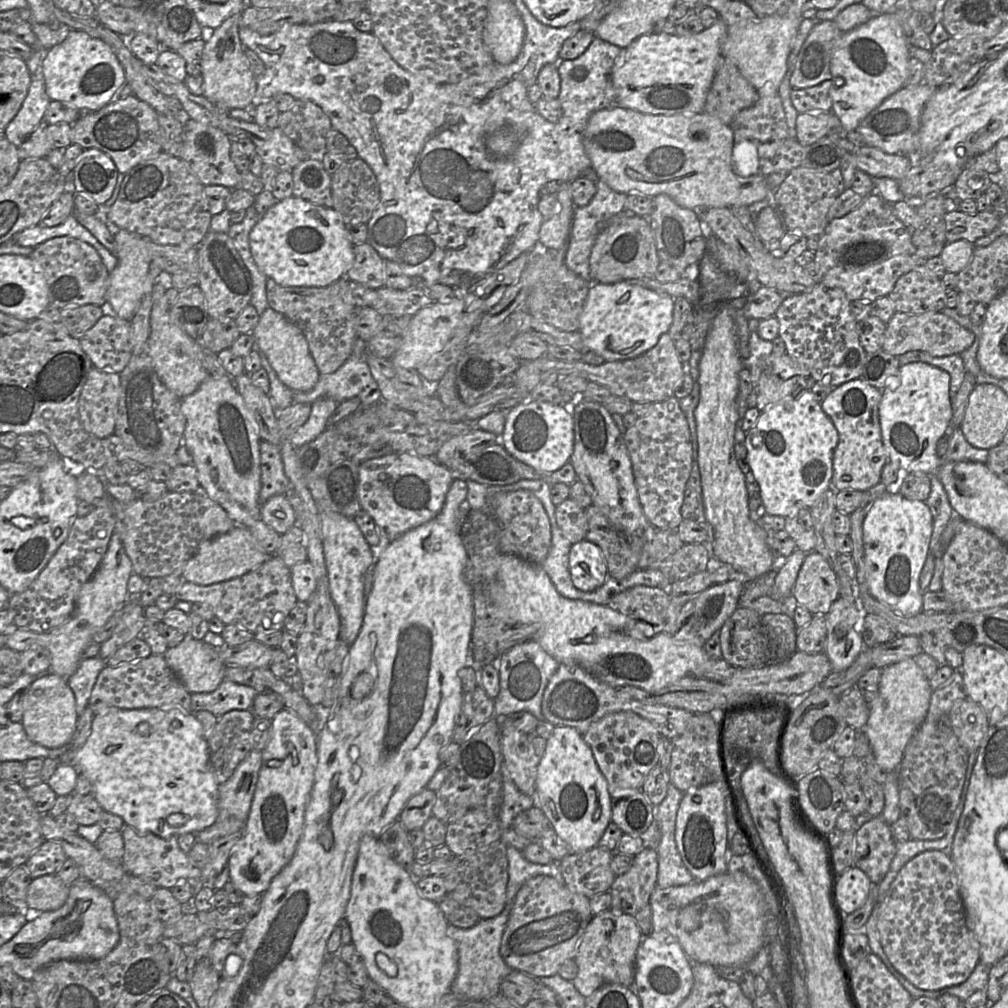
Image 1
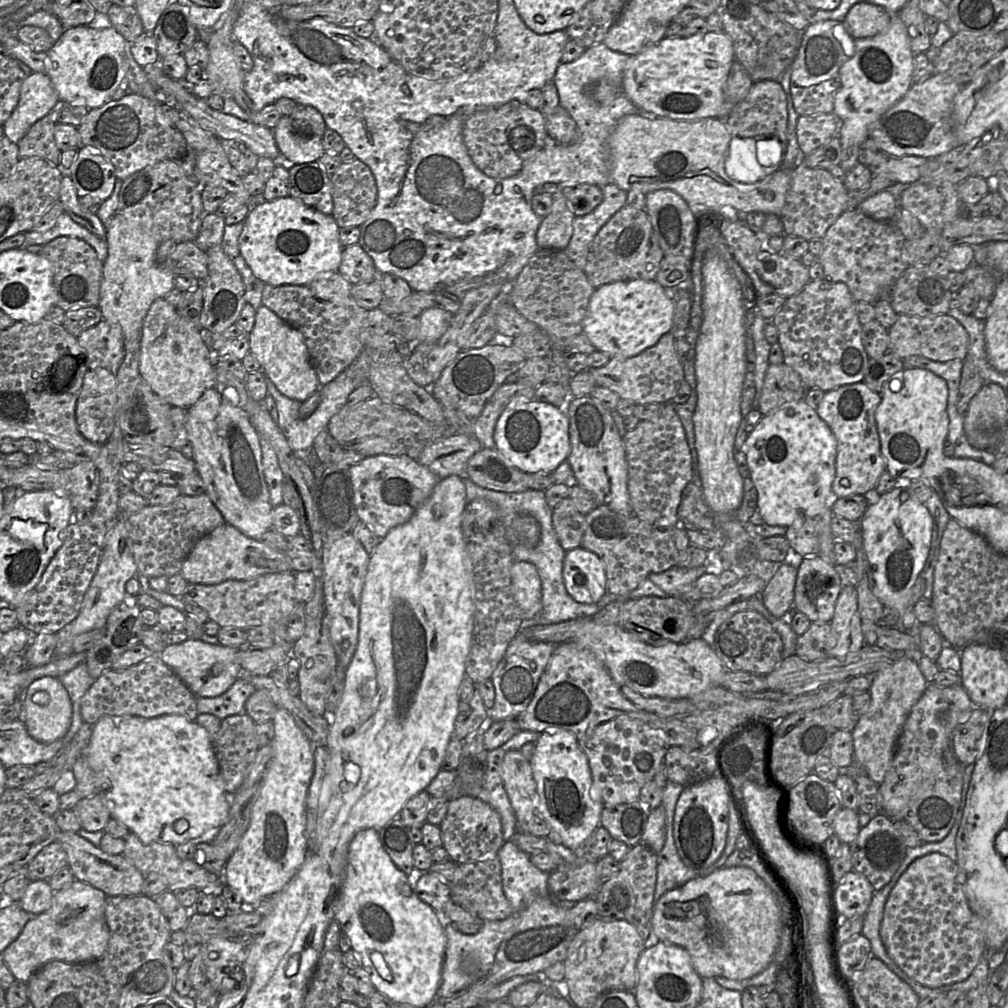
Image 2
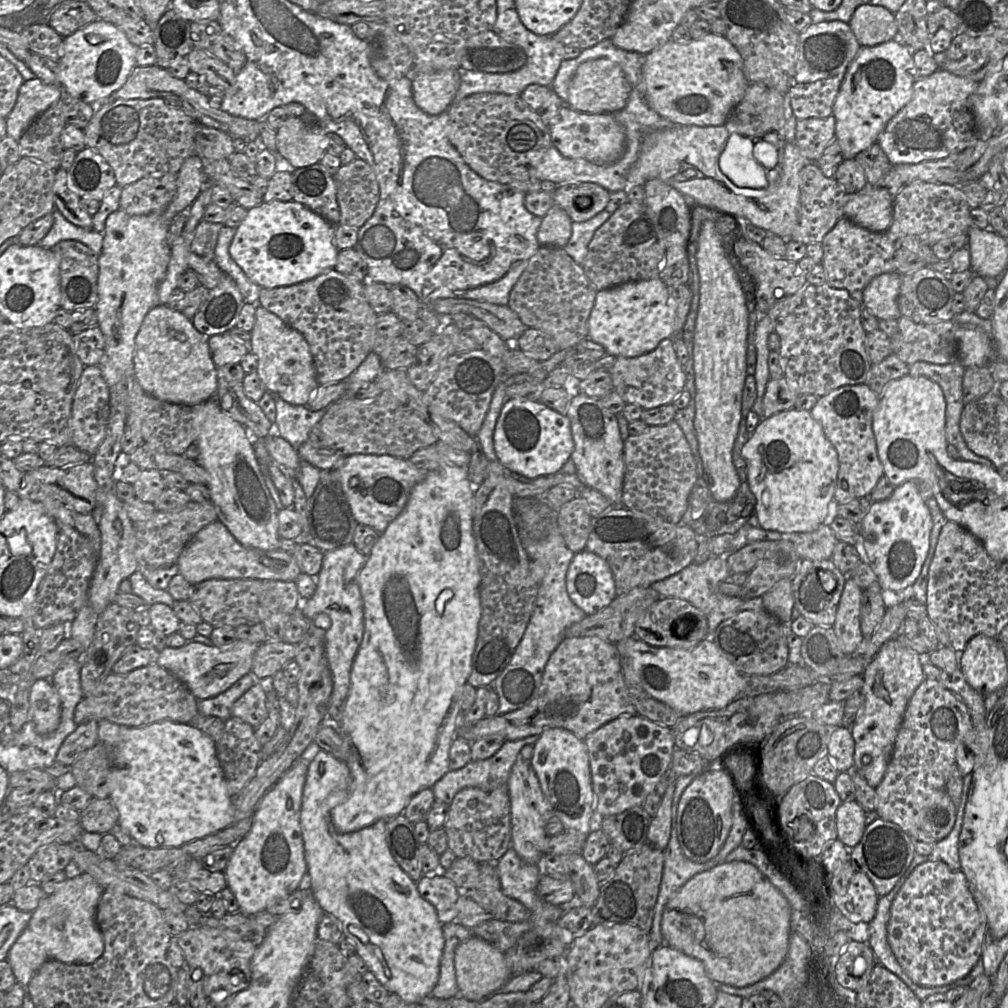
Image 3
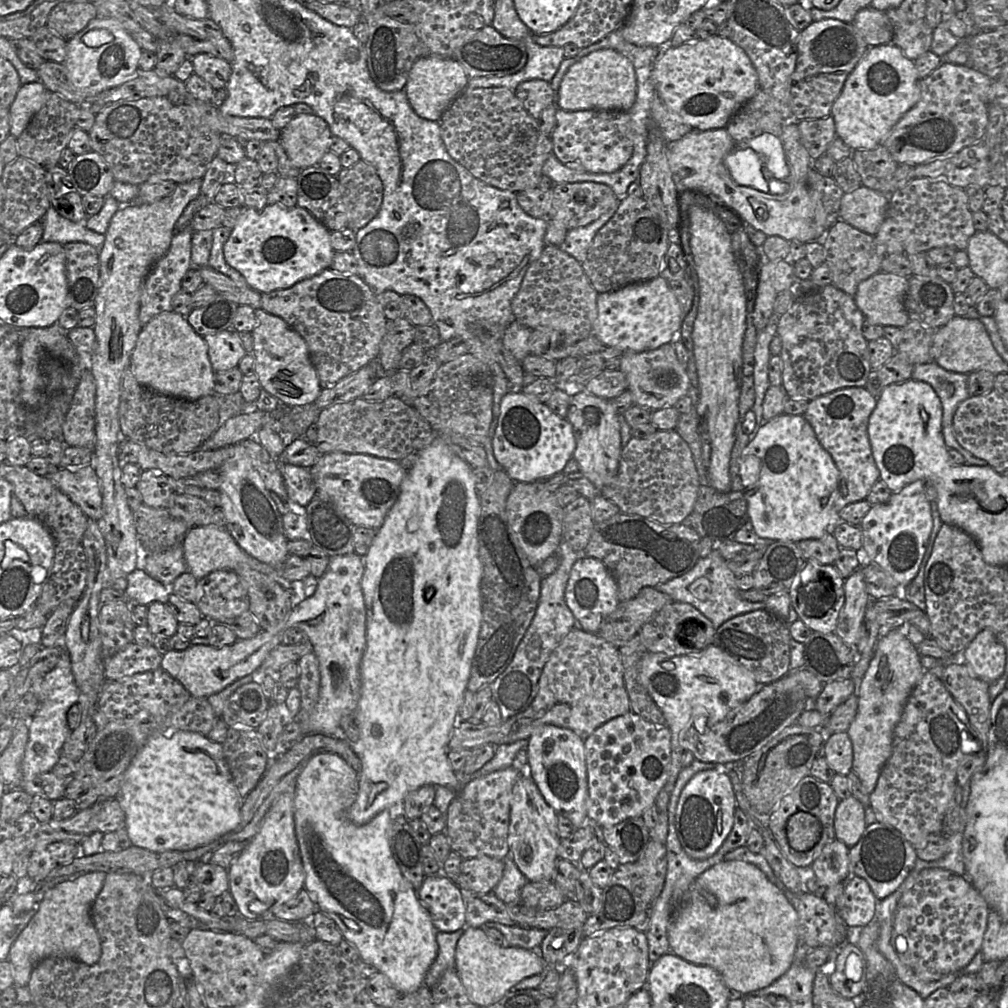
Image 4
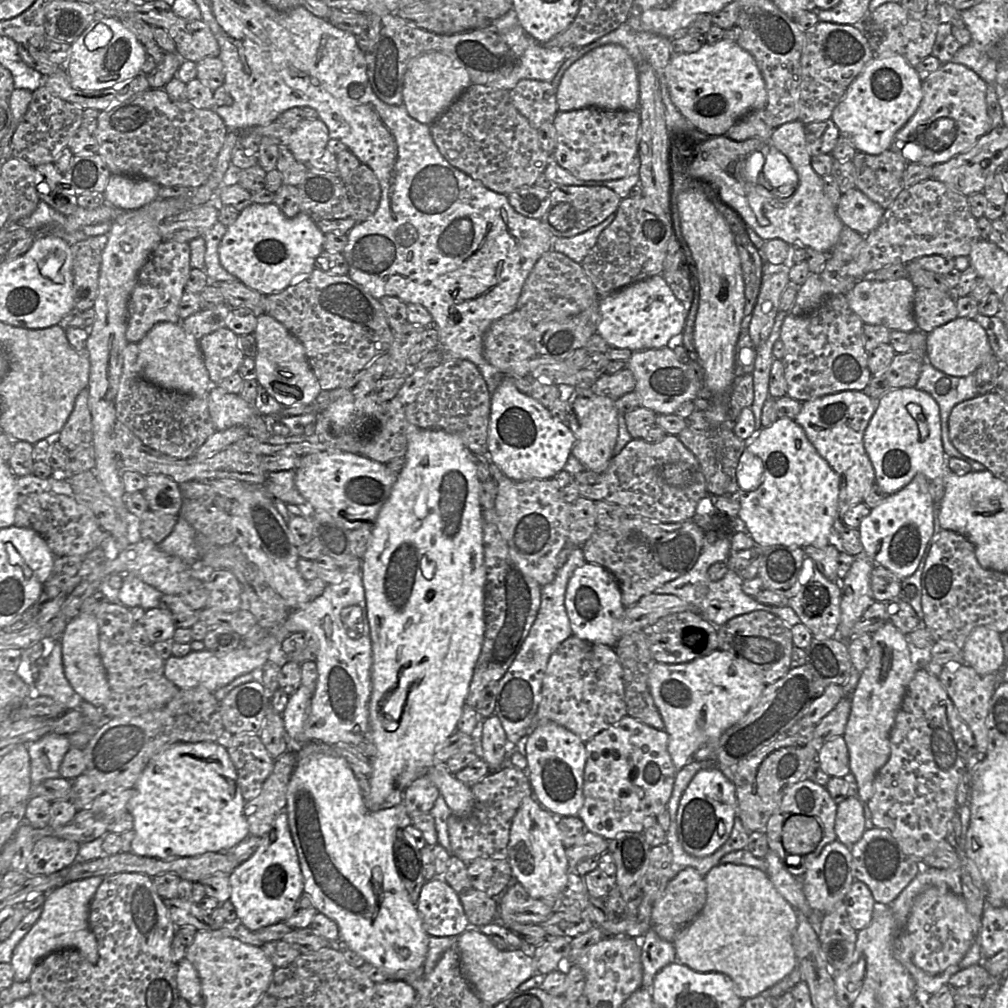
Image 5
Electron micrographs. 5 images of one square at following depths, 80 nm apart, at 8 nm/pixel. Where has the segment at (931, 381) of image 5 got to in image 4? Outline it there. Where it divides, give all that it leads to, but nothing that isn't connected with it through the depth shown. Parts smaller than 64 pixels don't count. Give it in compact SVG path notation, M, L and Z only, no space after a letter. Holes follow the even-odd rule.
M935 362L915 365L912 379L930 384L939 396L943 406L942 432L945 444L958 451L967 464L987 467L986 460L975 457L964 449L955 437L953 418L959 404L970 398L968 374L948 371Z

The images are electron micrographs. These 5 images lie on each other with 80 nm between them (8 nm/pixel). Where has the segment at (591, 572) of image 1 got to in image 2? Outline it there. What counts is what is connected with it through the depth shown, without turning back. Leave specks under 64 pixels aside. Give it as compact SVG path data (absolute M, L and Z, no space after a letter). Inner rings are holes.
M582 546L566 552L563 579L568 594L582 604L595 604L608 592L604 562Z

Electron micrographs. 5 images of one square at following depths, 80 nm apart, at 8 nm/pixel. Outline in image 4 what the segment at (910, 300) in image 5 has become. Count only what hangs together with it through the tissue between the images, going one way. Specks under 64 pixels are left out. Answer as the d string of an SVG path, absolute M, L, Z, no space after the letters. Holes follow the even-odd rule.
M879 272L859 284L854 302L873 324L903 328L910 321L904 305L908 286L909 277Z

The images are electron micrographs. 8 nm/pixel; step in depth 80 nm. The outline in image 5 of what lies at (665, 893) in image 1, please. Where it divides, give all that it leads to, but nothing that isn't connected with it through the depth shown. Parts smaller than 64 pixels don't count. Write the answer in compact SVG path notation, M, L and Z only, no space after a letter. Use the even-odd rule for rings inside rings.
M731 863L718 864L704 875L704 880L707 892L706 902L700 913L674 940L673 947L676 954L676 961L696 972L717 972L726 975L733 984L734 993L743 1000L756 997L789 975L797 965L798 961L793 946L793 934L798 922L797 912L776 890L768 874L760 869Z

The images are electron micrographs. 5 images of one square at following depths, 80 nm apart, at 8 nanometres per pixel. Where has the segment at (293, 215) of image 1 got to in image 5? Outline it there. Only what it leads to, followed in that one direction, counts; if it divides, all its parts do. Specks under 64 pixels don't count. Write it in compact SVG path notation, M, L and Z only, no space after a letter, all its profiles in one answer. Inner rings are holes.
M251 203L239 212L237 219L227 227L219 244L219 260L223 268L247 287L267 296L278 293L297 279L308 276L315 268L316 257L324 251L324 234L304 212L295 217L286 217L276 204Z

